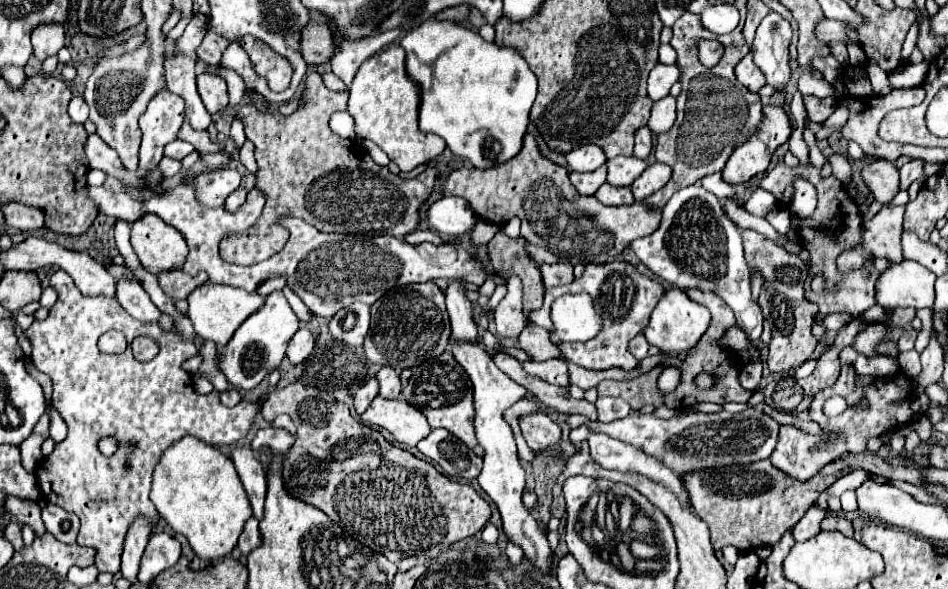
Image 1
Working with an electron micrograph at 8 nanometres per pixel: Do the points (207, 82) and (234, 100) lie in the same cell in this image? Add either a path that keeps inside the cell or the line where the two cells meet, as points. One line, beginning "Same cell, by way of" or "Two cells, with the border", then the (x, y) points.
Two cells, with the border (202, 70), (206, 73), (220, 75), (226, 80), (229, 94), (227, 111)

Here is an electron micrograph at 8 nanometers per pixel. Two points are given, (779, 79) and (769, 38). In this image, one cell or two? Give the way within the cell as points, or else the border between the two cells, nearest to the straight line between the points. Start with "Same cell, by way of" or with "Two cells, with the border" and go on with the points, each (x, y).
Same cell, by way of (770, 77)

